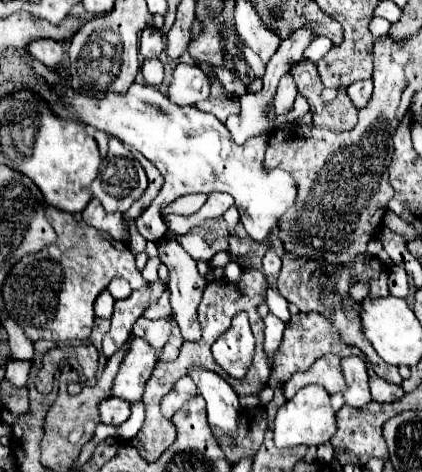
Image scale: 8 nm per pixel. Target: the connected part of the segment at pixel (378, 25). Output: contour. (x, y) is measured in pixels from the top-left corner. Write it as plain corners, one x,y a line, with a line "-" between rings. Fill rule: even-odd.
373,17
369,23
369,30
376,38
386,36
391,28
391,23
386,19
380,17

